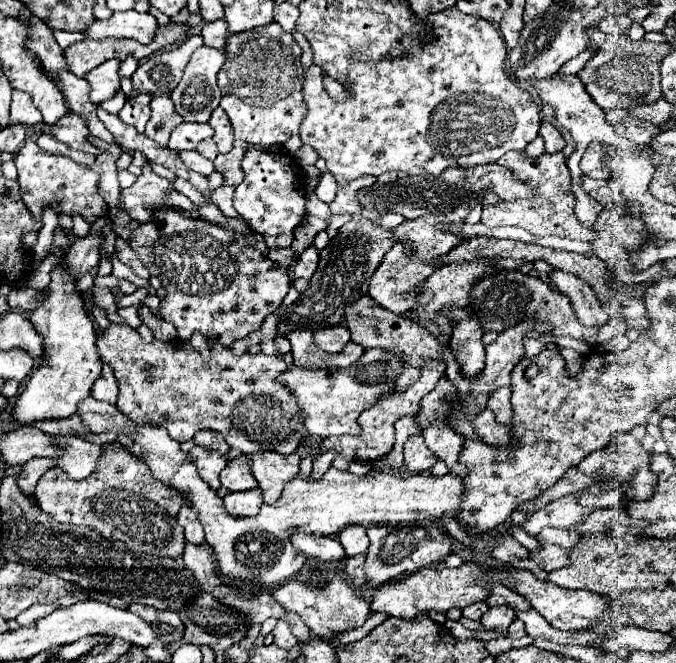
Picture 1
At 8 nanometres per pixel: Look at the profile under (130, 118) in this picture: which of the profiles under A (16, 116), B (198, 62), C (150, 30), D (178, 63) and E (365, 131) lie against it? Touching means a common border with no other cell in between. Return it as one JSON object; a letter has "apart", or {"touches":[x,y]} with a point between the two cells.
{"A":"apart","B":"apart","C":"apart","D":{"touches":[144,93]},"E":"apart"}

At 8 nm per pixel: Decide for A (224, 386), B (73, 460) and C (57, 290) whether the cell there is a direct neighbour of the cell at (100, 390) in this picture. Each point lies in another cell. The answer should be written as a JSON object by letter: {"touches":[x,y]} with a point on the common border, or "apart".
{"A":{"touches":[115,380]},"B":"apart","C":{"touches":[95,379]}}

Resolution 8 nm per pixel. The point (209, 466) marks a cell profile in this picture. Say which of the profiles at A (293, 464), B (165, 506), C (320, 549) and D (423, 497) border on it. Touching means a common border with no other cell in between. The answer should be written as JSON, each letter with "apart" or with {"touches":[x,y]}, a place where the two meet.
{"A":"apart","B":"apart","C":"apart","D":{"touches":[199,473]}}

